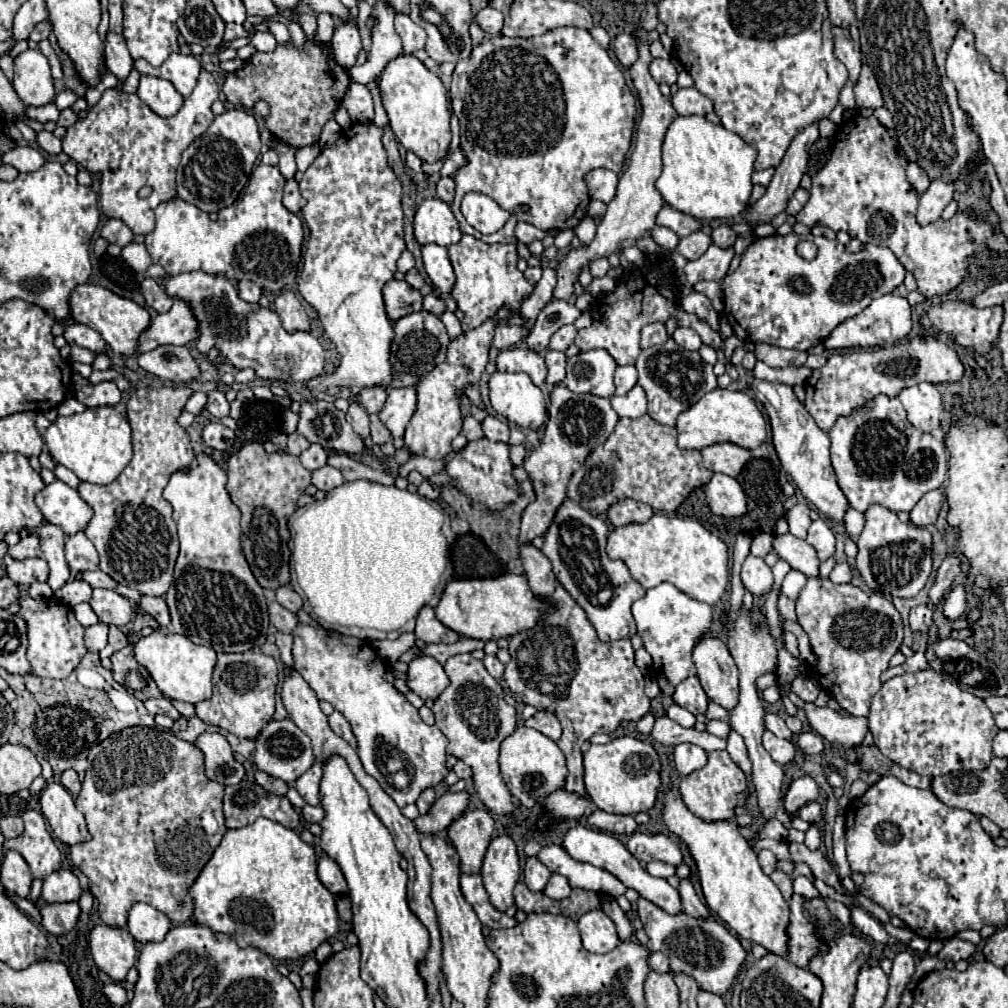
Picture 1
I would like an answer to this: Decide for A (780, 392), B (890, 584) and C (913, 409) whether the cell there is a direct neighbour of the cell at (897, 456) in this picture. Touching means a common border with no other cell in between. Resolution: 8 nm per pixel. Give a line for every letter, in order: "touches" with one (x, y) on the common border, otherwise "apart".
A: touches (833, 472)
B: touches (883, 505)
C: touches (910, 421)

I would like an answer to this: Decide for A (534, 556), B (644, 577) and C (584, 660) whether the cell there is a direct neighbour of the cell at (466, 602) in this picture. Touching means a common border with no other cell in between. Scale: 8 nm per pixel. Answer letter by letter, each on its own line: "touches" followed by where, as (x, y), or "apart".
A: touches (531, 590)
B: apart
C: touches (535, 624)

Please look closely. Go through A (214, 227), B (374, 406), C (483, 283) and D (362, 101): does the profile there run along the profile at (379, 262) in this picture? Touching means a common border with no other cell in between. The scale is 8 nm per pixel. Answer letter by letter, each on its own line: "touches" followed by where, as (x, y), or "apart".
A: touches (298, 269)
B: touches (373, 386)
C: apart
D: touches (363, 121)

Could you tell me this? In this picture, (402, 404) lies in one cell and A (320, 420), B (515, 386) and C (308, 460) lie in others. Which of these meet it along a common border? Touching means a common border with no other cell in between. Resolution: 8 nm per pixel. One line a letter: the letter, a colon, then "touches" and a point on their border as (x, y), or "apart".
A: apart
B: apart
C: apart

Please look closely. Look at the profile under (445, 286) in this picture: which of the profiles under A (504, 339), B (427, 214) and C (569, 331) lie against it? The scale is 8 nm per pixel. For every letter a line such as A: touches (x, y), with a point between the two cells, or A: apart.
A: apart
B: touches (436, 244)
C: apart

